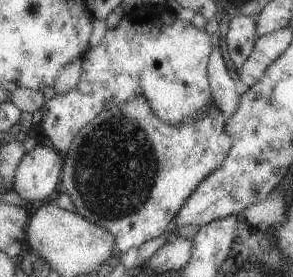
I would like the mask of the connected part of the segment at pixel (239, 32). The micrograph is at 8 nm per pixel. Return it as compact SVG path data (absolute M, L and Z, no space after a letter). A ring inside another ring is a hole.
M255 17L231 18L225 41L229 46L229 57L238 70L246 64L254 52L256 41L259 39L256 35L256 25Z

